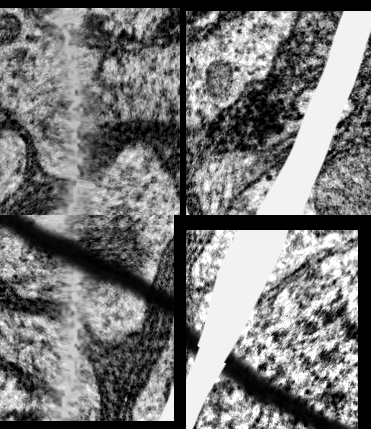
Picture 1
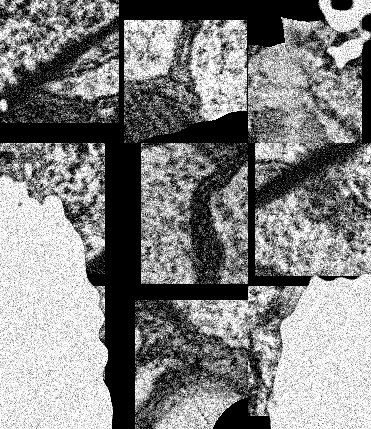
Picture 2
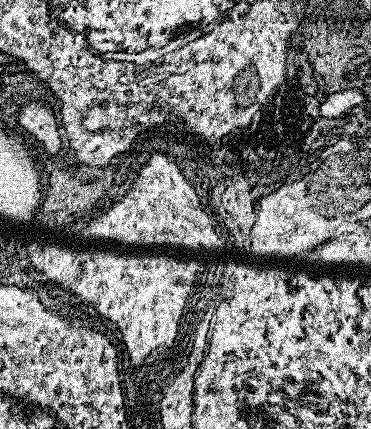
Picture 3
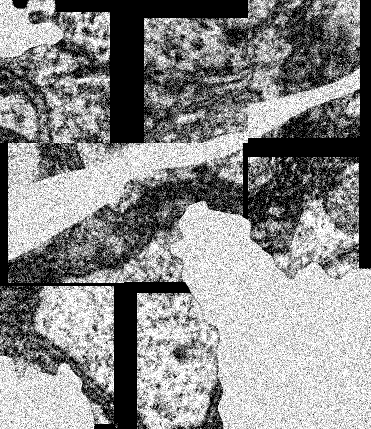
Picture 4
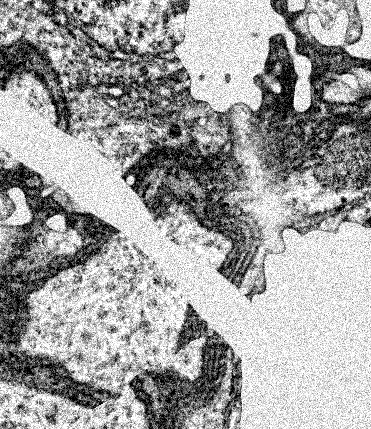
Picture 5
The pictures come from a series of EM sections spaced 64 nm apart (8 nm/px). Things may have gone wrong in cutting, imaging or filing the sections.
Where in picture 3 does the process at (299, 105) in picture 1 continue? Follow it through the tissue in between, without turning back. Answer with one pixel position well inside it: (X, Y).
(337, 105)

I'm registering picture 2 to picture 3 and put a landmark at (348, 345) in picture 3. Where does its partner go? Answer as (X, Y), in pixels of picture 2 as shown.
(76, 170)

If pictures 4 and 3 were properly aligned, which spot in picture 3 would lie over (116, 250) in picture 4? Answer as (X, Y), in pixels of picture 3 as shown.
(90, 209)

